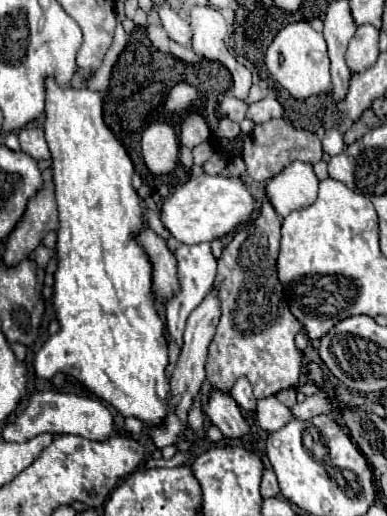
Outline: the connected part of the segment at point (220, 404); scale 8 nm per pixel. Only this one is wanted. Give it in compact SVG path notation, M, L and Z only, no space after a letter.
M213 389L209 395L209 401L203 409L205 409L207 417L211 419L211 423L217 425L225 437L233 437L233 439L241 437L245 441L251 441L249 427L241 415L241 409L235 403L231 391Z

